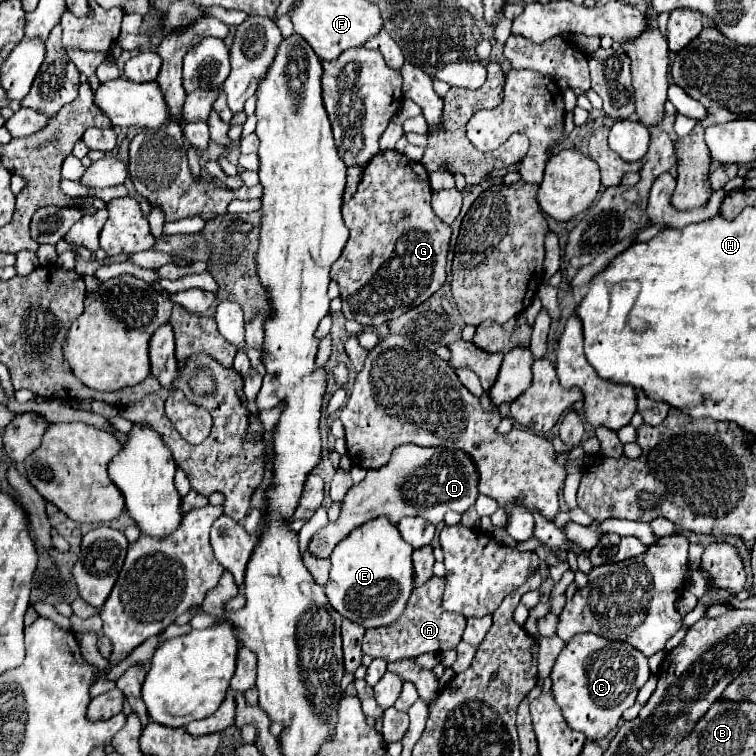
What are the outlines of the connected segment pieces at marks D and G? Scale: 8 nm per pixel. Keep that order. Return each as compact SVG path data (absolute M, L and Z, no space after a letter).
M400 445L392 451L392 457L384 467L370 469L366 479L346 493L340 517L334 523L322 527L318 533L314 533L308 545L308 553L312 557L330 557L336 543L348 537L350 531L380 515L388 517L392 525L396 525L404 515L418 515L438 525L442 523L448 509L464 513L474 505L476 497L478 471L472 459L464 455L464 451L444 447L426 449L418 445Z
M380 151L364 167L358 191L342 207L350 239L330 271L340 285L346 319L378 327L418 307L446 283L450 227L434 215L430 197L432 189L422 163L398 151Z

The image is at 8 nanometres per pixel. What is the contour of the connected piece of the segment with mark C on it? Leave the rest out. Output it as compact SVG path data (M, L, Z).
M594 633L572 637L560 651L550 679L552 695L570 729L582 731L590 741L606 737L620 721L624 709L632 707L638 689L648 681L648 659L622 641L610 641Z

